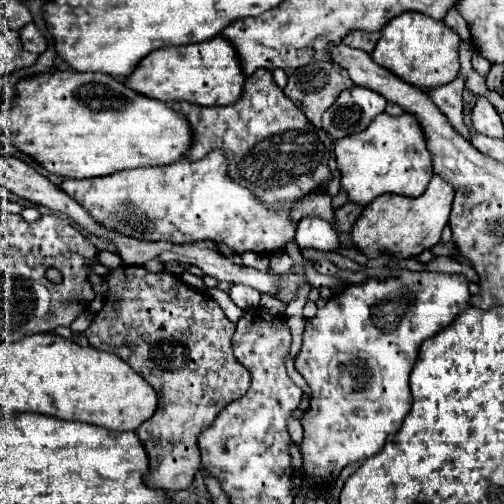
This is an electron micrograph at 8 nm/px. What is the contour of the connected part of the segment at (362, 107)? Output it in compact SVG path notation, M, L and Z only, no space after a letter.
M349 88L339 94L335 104L323 114L323 130L339 140L349 134L361 132L369 122L385 110L387 100L367 88Z

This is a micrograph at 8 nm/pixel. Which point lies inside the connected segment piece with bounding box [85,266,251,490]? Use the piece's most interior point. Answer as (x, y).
(176, 337)

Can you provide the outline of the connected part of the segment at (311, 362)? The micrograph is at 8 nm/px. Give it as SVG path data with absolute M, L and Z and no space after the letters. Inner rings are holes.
M387 268L387 272L389 272L389 276L387 278L381 278L381 280L379 278L369 278L369 280L365 280L365 284L349 284L335 298L331 296L327 300L327 304L323 308L319 308L317 314L311 320L307 320L307 324L305 324L303 346L301 346L301 352L295 358L295 366L297 366L297 372L309 382L309 386L313 390L311 406L305 412L305 418L301 420L301 424L303 424L303 460L305 460L305 468L307 468L307 474L309 476L319 478L317 484L321 484L321 482L323 484L327 484L327 482L331 484L341 474L341 470L347 464L359 462L359 460L365 460L365 458L371 458L373 454L381 452L381 448L385 446L387 438L393 436L401 428L403 418L411 410L409 374L411 374L411 368L413 368L413 364L417 360L421 342L427 340L427 338L431 338L431 336L435 336L443 328L447 328L459 316L459 312L469 304L469 298L471 298L471 294L469 294L469 280L463 274L433 274L431 270L413 272L413 270L407 270L407 268Z

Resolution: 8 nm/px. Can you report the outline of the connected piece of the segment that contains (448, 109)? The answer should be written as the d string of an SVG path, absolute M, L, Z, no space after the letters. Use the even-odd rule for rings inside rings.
M457 76L447 86L439 86L435 90L429 90L427 94L435 102L435 106L447 116L447 120L453 124L453 128L461 136L471 140L471 132L463 122L463 88L465 88L465 82L461 76Z

